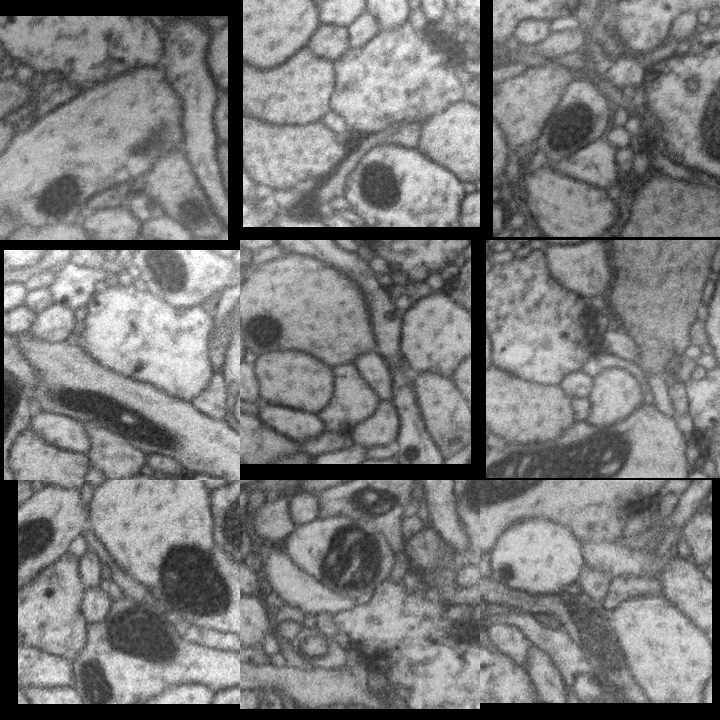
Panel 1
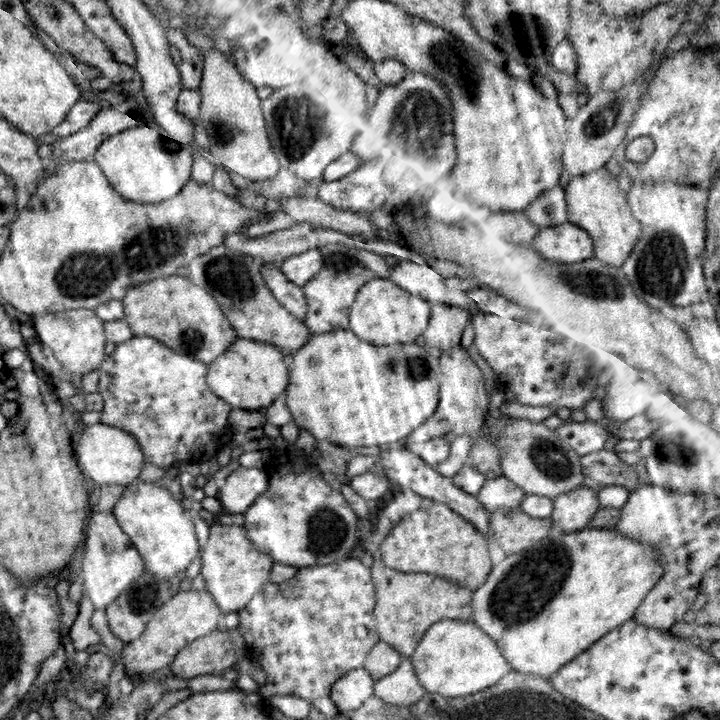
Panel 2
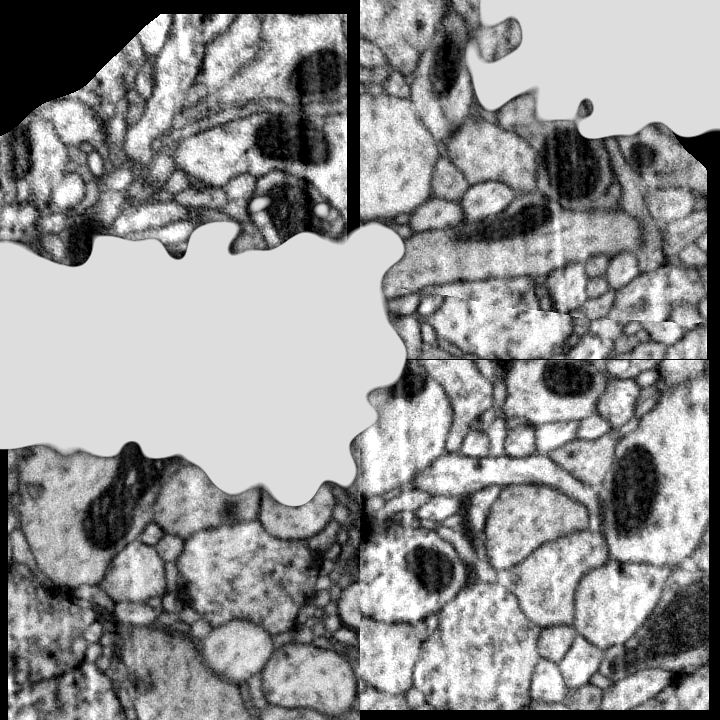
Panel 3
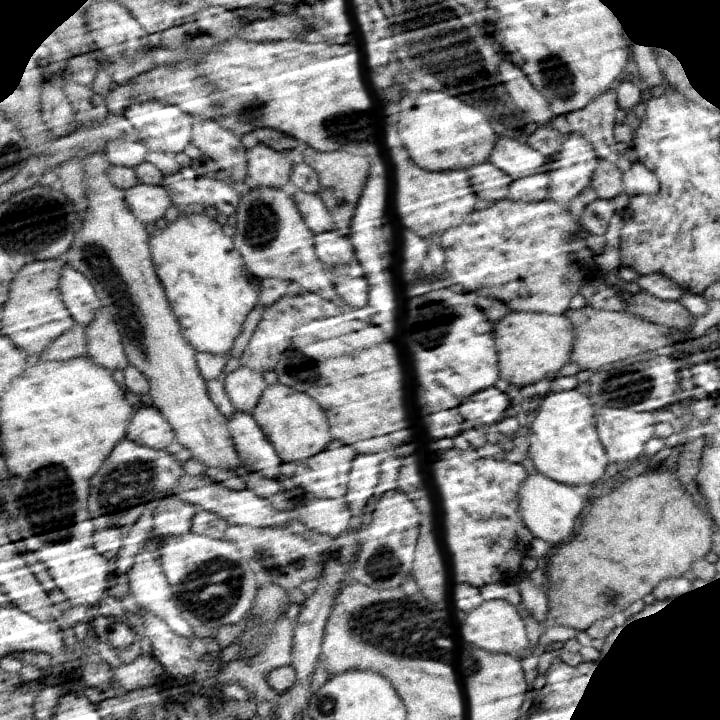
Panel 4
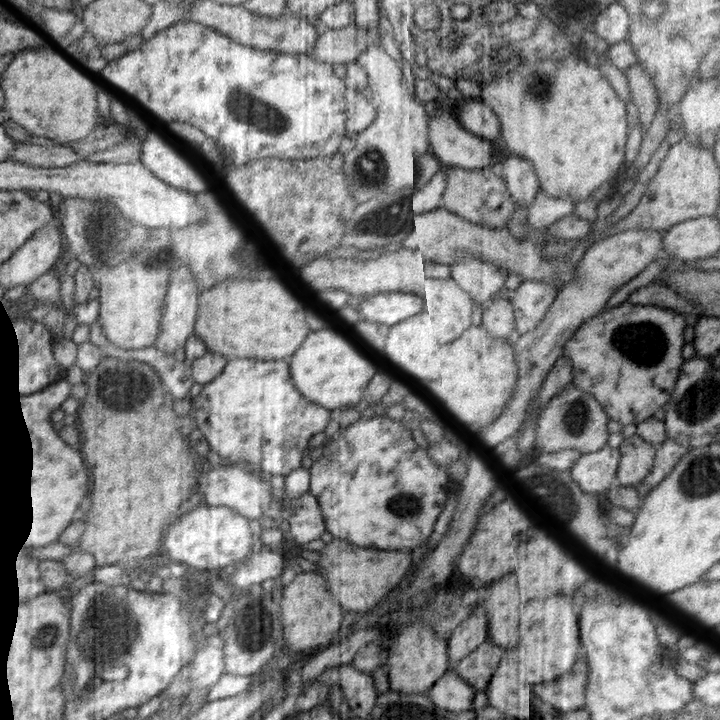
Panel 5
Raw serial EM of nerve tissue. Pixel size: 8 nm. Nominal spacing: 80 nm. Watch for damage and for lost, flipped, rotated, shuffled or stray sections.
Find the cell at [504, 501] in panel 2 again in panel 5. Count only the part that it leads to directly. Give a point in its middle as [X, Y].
[595, 474]

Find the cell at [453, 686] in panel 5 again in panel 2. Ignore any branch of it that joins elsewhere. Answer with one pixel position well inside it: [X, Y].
[403, 687]

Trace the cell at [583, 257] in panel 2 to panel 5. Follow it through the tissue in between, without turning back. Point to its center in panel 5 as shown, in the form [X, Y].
[692, 240]

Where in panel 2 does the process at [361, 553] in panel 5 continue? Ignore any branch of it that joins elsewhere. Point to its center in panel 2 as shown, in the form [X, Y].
[235, 570]

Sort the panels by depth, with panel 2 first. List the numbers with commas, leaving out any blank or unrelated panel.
2, 3, 4, 1, 5

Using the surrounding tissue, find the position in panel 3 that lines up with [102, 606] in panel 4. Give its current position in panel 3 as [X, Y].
[181, 172]

